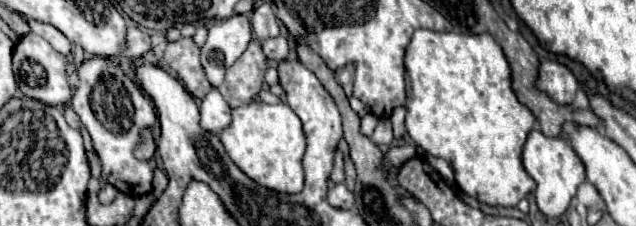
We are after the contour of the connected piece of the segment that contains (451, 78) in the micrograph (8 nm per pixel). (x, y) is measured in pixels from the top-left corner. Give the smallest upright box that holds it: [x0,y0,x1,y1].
[404,28,536,206]

